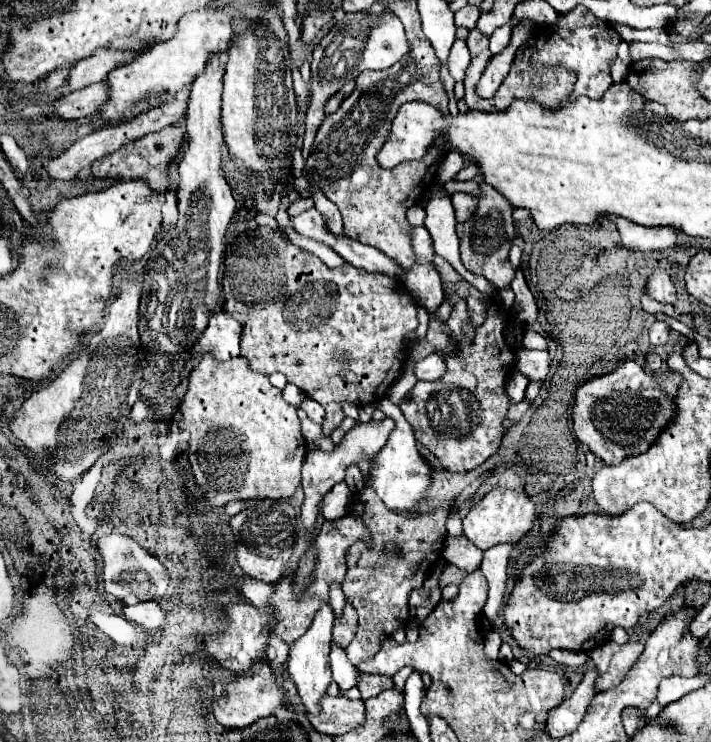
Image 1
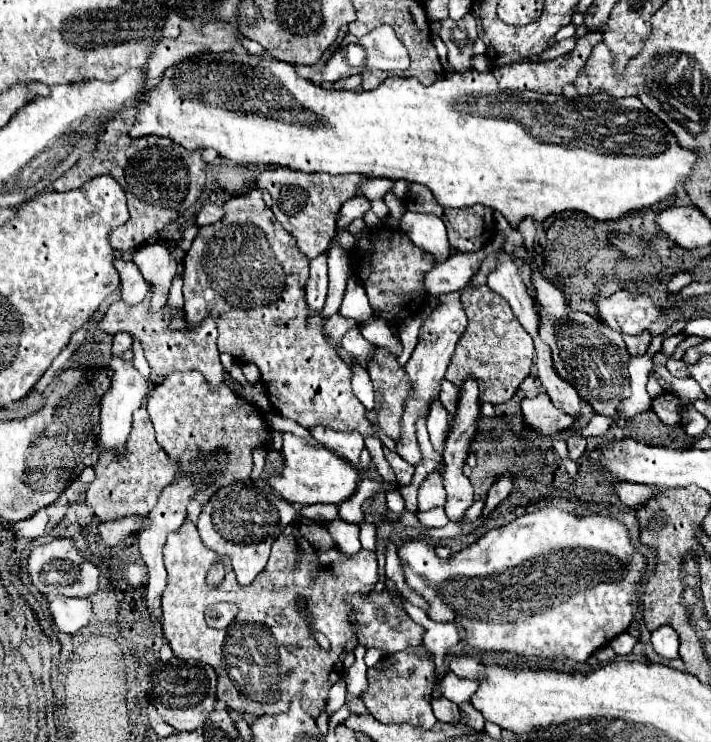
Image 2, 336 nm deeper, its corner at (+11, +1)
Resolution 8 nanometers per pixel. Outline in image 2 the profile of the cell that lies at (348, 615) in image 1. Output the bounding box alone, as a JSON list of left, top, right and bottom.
[162,518,380,718]

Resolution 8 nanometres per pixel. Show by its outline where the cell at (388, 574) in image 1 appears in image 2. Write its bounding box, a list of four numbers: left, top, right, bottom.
[418,472,444,512]

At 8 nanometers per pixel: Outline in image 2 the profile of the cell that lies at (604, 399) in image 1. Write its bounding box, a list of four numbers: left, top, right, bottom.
[522,394,576,436]

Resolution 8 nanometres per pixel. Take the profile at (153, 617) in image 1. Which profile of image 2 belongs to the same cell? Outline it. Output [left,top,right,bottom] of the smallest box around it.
[48,596,92,634]

